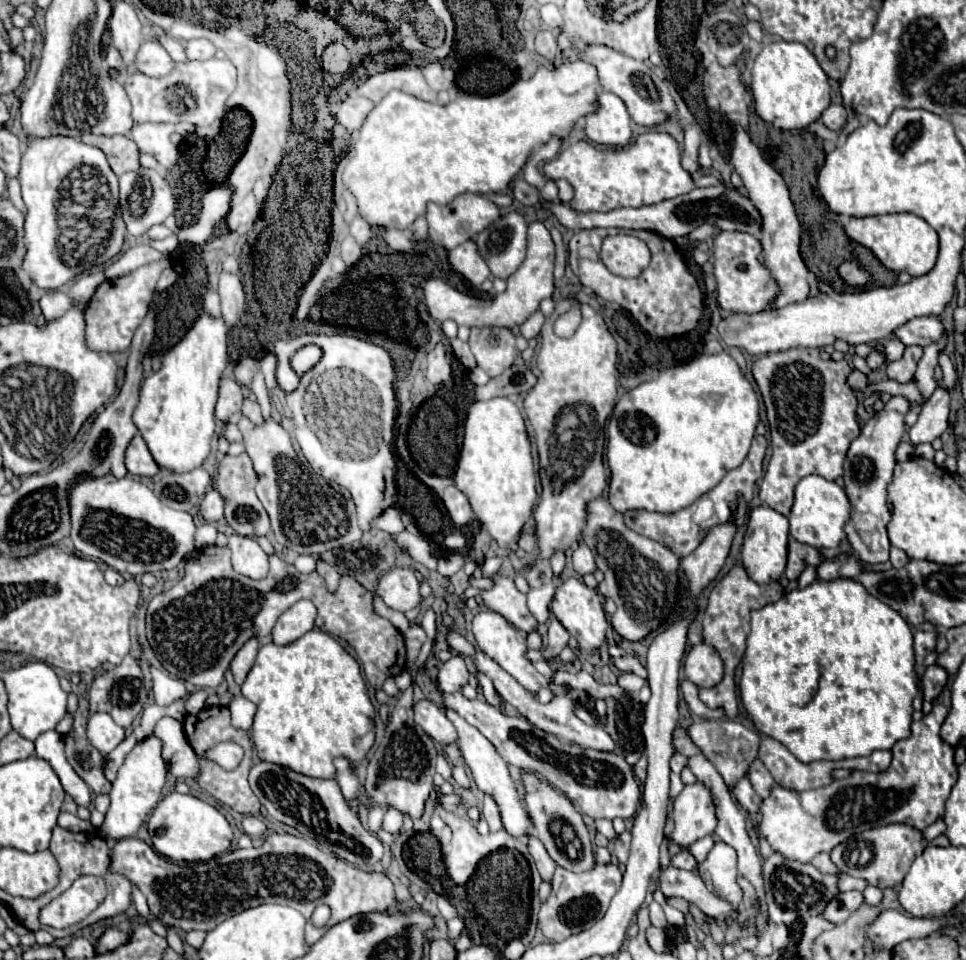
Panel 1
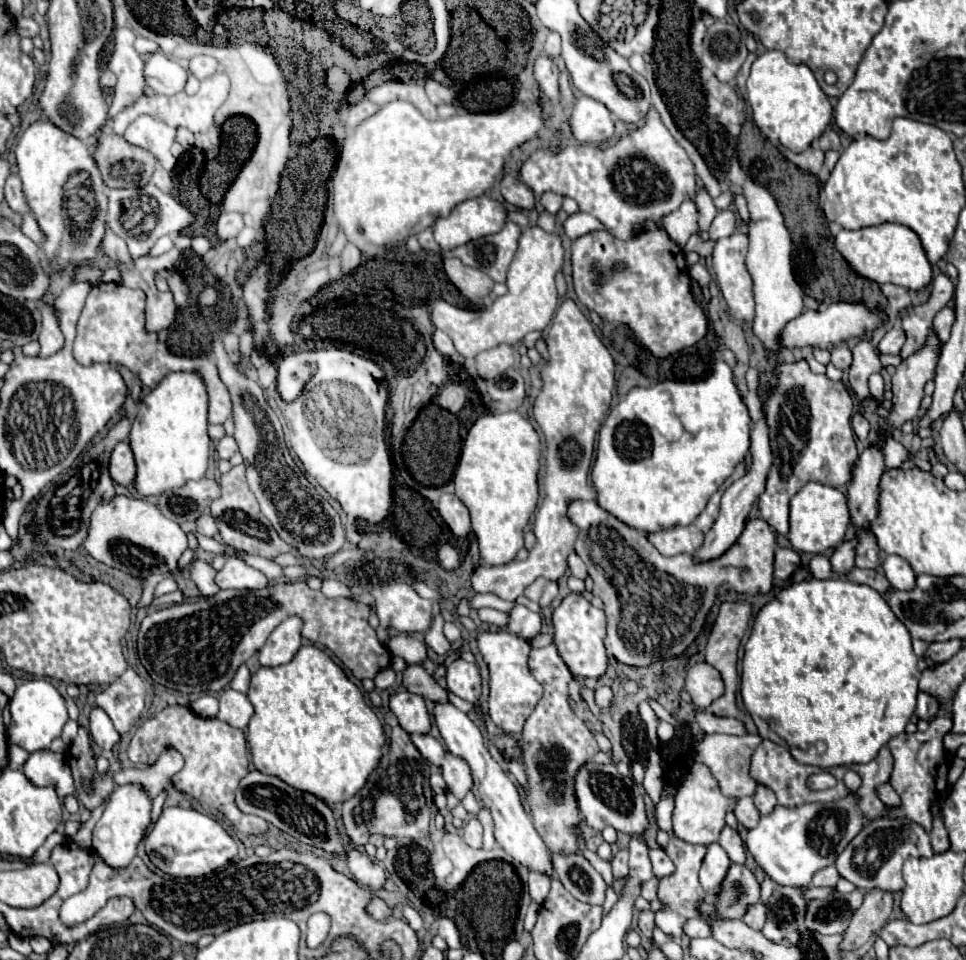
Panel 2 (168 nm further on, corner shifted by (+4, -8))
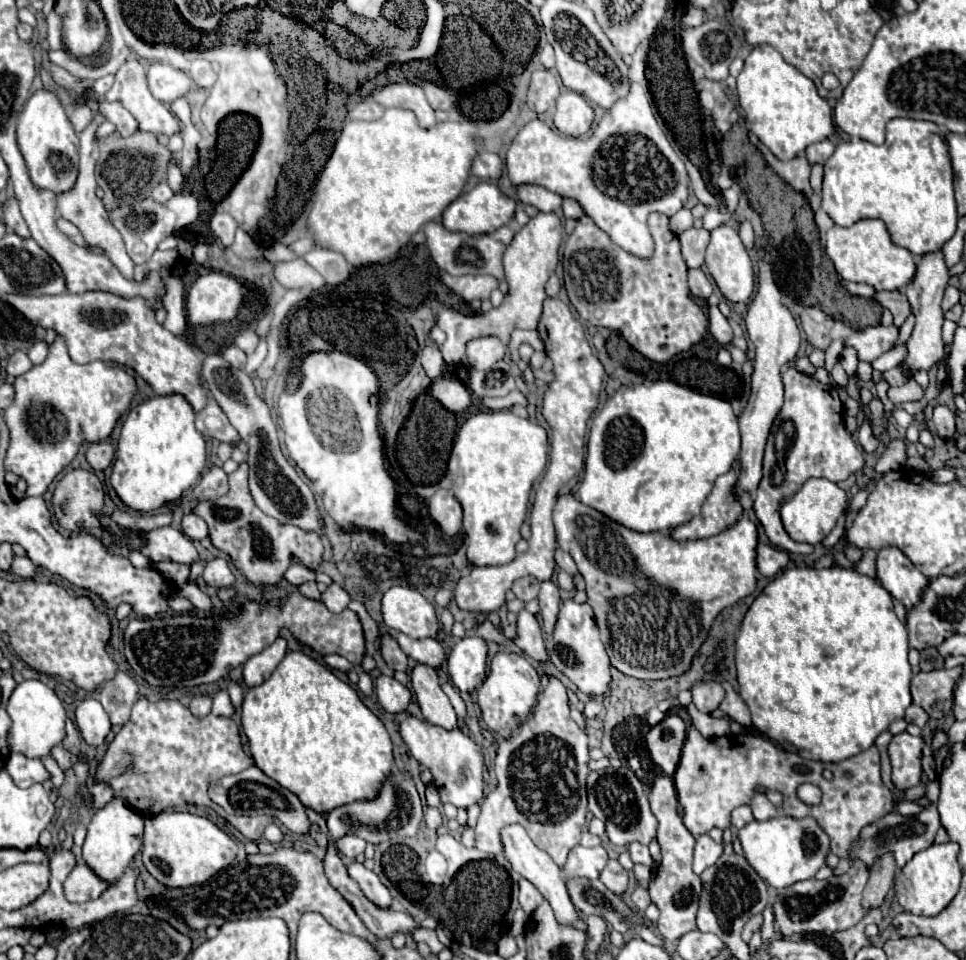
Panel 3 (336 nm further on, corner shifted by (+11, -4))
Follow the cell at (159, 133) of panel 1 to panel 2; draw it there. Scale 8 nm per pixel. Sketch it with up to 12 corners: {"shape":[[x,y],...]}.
{"shape":[[140,115],[124,139],[172,171],[174,127]]}

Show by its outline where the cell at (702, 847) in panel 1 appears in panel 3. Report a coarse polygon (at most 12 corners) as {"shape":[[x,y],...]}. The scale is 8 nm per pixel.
{"shape":[[675,785],[649,789],[663,859],[649,883],[667,941],[695,929],[701,879]]}

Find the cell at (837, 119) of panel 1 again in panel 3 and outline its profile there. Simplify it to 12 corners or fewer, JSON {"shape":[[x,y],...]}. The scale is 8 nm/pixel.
{"shape":[[829,139],[805,149],[809,163],[825,163],[835,145]]}

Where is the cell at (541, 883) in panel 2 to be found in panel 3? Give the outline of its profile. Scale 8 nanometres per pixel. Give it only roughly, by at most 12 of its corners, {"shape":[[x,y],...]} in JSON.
{"shape":[[519,879],[519,903],[531,915],[543,901],[539,889]]}

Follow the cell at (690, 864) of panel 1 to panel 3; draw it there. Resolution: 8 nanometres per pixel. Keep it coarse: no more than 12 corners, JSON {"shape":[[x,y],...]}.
{"shape":[[631,843],[627,851],[633,863],[647,865],[651,871],[657,869],[655,859],[647,845]]}

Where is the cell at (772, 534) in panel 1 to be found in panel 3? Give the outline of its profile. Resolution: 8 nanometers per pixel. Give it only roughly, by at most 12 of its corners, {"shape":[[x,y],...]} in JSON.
{"shape":[[569,493],[559,547],[611,665],[685,673],[757,585],[757,525],[637,533]]}

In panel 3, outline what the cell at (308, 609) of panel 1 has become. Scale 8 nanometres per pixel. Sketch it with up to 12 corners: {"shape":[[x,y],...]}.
{"shape":[[277,637],[243,665],[243,681],[263,683],[287,653],[287,641]]}

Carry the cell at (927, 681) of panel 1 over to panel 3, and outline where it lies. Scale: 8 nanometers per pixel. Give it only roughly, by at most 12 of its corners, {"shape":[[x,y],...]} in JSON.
{"shape":[[915,703],[907,707],[905,721],[923,727],[929,719],[927,711]]}

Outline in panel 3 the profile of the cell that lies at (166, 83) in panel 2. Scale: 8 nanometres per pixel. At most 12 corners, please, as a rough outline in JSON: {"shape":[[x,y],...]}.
{"shape":[[151,63],[147,85],[155,99],[171,103],[193,81],[179,69]]}

